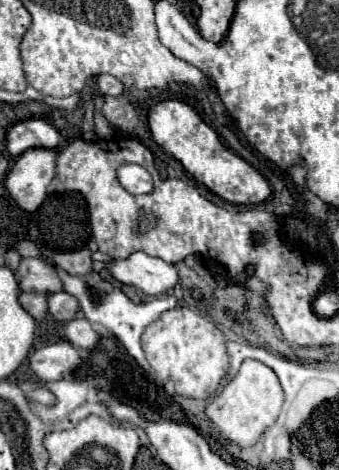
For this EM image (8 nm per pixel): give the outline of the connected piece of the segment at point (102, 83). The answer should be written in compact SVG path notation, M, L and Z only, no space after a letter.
M99 75L97 85L99 85L99 91L101 91L103 95L119 97L119 95L125 91L125 85L123 85L117 77L113 77L113 75Z

